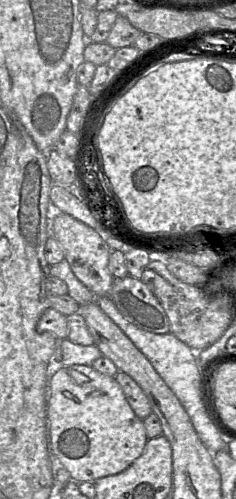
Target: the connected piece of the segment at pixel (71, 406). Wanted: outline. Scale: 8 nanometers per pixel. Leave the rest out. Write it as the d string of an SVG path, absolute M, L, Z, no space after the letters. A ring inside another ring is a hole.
M70 365L60 368L51 380L48 409L50 422L49 446L78 483L115 475L126 470L143 453L148 441L144 421L140 419L113 376L98 372L92 366Z

